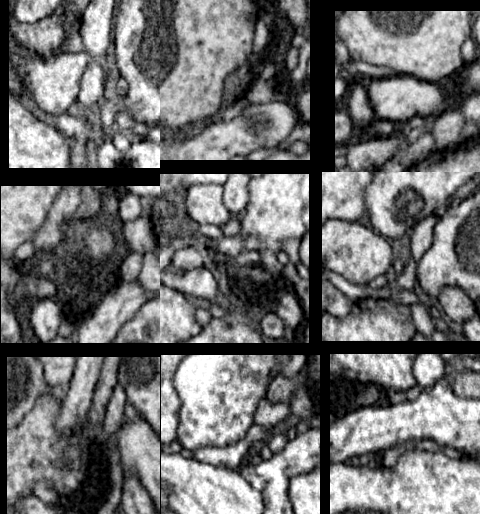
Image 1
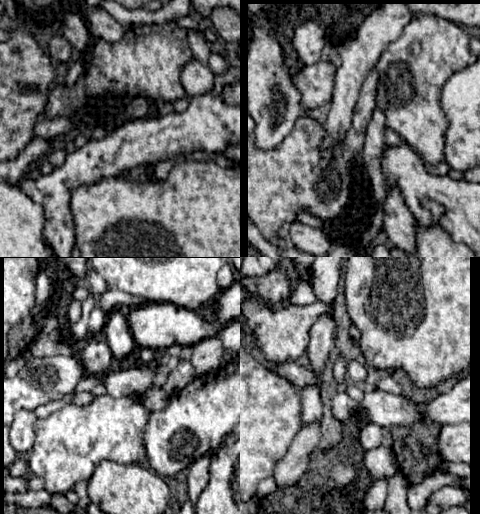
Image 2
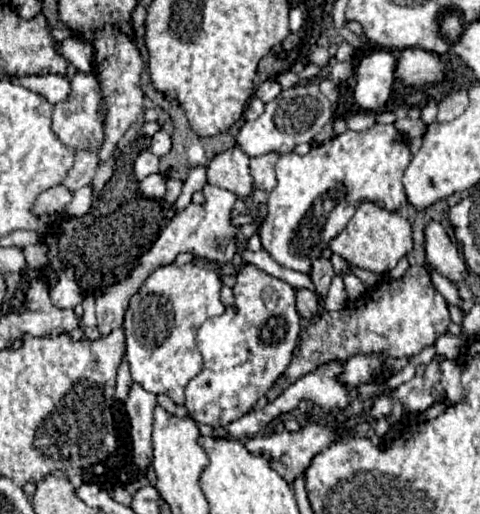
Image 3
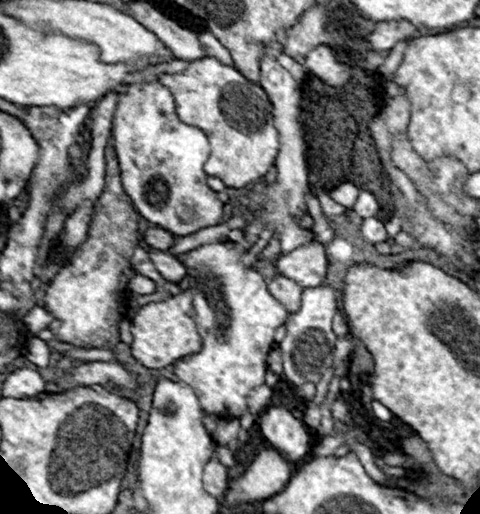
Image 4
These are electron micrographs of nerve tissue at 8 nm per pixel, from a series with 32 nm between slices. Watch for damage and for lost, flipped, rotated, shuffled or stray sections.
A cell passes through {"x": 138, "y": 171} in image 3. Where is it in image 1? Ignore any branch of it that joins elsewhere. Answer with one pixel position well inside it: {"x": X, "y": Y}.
{"x": 130, "y": 211}

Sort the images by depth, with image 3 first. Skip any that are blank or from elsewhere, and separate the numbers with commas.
3, 4, 2, 1

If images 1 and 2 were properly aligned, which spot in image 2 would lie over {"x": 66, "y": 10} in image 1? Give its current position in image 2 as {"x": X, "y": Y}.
{"x": 294, "y": 261}

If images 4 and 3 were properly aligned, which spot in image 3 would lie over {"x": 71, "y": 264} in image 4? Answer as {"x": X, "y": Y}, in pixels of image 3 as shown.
{"x": 382, "y": 352}

